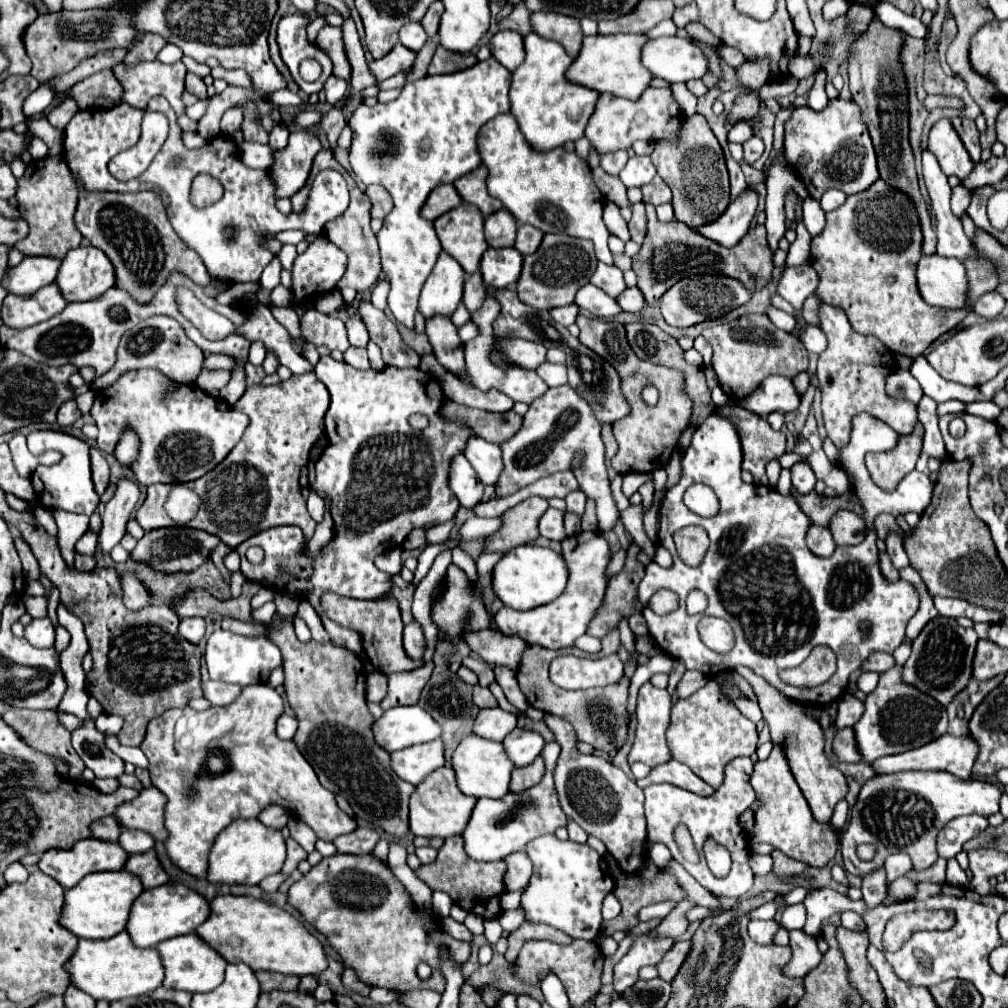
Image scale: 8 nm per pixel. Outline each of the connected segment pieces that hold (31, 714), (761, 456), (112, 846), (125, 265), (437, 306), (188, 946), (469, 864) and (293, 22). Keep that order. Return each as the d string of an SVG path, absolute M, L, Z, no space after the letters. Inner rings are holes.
M10 708L4 712L4 722L12 726L26 742L30 742L30 746L68 762L70 778L84 782L82 772L86 766L70 746L70 732L62 726L56 712Z
M736 406L732 410L732 416L740 426L740 440L744 450L742 470L748 470L754 476L754 484L768 484L768 480L764 480L764 466L786 452L784 432L772 430L766 418L746 408Z
M86 838L86 840L78 840L74 844L74 848L70 850L46 850L44 856L38 862L38 868L52 876L58 884L62 884L66 890L74 888L84 876L92 874L92 872L106 872L106 870L122 870L126 864L126 850L122 850L122 846L118 846L118 842L102 842L98 838Z
M78 188L78 210L76 210L76 228L92 246L104 250L116 268L116 286L132 294L140 304L150 302L154 292L164 284L170 272L184 272L194 282L206 286L208 282L220 290L228 286L214 282L202 258L196 250L190 250L170 226L166 206L156 192L86 192Z
M442 250L420 294L418 308L424 314L424 318L430 318L434 314L450 316L462 300L462 284L464 268Z
M196 932L164 940L156 948L158 948L164 968L166 968L166 978L164 978L166 988L174 988L174 990L196 988L196 990L192 990L192 994L194 994L194 992L210 992L224 982L224 970L226 970L228 962L214 948L210 948L206 942L202 942Z
M462 836L446 838L444 846L438 852L438 858L432 864L420 866L416 870L416 874L432 890L446 892L454 900L454 904L466 908L466 912L472 912L472 914L482 916L486 920L496 918L500 914L500 896L504 894L506 862L478 862L478 860L472 860L464 850Z
M296 12L296 14L284 16L278 24L278 46L280 46L282 60L290 68L290 74L296 80L296 84L302 88L302 92L314 94L324 86L328 76L332 76L332 62L322 48L318 48L314 42L308 40L308 34L306 34L308 24L310 24L310 18L306 14ZM304 58L314 58L322 64L322 76L312 84L304 82L298 74L298 66Z

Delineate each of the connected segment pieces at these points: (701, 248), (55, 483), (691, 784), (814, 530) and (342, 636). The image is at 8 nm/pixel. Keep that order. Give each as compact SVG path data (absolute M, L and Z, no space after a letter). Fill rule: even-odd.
M646 204L646 214L648 214L648 234L640 254L632 260L632 270L638 276L638 288L642 290L648 304L654 304L678 280L690 278L694 274L724 274L728 278L738 278L738 282L742 282L750 292L760 290L772 280L772 270L766 270L762 226L752 226L736 246L726 248L718 246L716 242L710 242L708 238L702 238L698 232L690 230L682 222L676 220L672 220L670 224L658 222L652 204Z
M34 430L28 434L28 450L34 456L44 454L46 450L58 450L62 454L62 460L58 464L52 466L44 466L40 464L36 468L36 472L32 474L32 484L38 496L38 502L52 510L52 508L62 508L66 512L74 512L74 514L86 514L92 516L92 512L96 510L100 498L94 492L92 486L92 474L90 474L90 446L76 438L70 436L66 432L58 432L58 430Z
M670 760L668 764L664 766L656 766L652 768L652 772L642 778L642 780L636 780L636 784L640 788L646 788L650 784L660 784L660 782L668 782L668 784L674 784L674 786L680 786L684 790L690 790L694 794L700 794L700 796L710 796L714 794L714 788L708 786L704 780L700 780L696 774L692 774L692 770L676 760Z
M812 526L812 528L808 530L806 544L808 544L808 548L810 548L816 556L824 556L824 558L828 558L828 556L834 552L834 548L836 548L830 528L824 528L824 526Z
M320 612L320 618L322 618L322 622L324 622L326 630L330 632L332 642L336 646L342 646L342 648L346 648L358 656L362 654L362 642L360 642L362 636L358 632L352 632L350 628L344 628L344 626L338 626L338 622L332 622L324 612Z

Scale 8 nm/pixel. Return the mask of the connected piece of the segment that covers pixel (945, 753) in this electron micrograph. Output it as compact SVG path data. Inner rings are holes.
M944 734L942 738L930 742L928 746L922 746L918 750L902 752L898 756L878 758L876 762L872 762L872 766L878 774L892 774L892 772L904 772L904 770L946 770L958 778L970 778L976 758L978 758L978 744L974 742L974 738L970 734L968 736Z

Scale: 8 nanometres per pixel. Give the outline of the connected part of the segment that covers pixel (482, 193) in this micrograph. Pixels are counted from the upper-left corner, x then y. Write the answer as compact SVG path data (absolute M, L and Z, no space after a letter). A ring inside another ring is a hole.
M480 166L480 168L468 172L466 176L458 178L454 182L454 186L456 186L456 190L458 190L458 194L462 196L464 202L478 206L484 216L490 216L492 212L498 212L502 208L502 202L498 202L496 198L492 198L488 194L486 176L488 176L486 166Z

